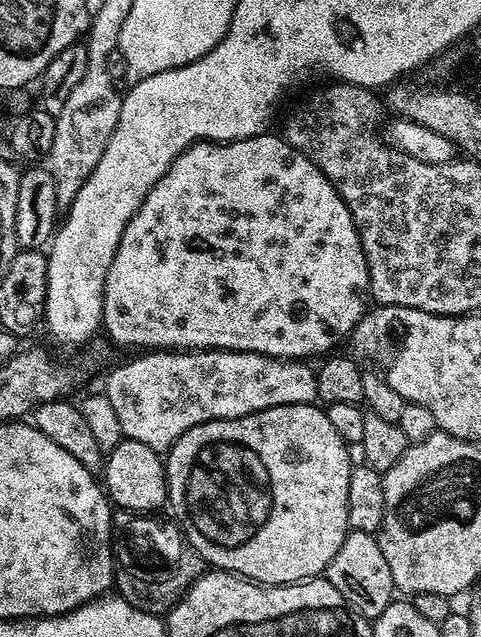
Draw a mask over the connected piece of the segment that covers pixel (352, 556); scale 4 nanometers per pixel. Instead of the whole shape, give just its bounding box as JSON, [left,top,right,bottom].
[324,531,395,619]

